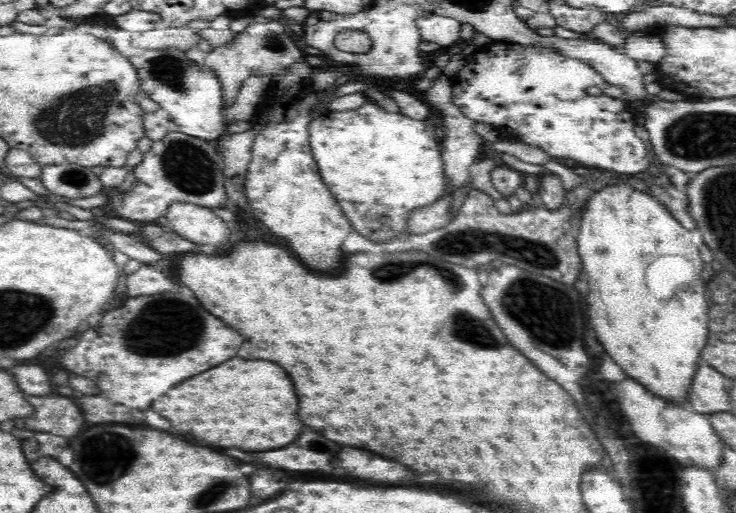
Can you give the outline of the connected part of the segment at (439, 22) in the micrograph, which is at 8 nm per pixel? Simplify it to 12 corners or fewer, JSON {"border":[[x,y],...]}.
{"border":[[429,13],[416,20],[428,42],[460,43],[462,22]]}

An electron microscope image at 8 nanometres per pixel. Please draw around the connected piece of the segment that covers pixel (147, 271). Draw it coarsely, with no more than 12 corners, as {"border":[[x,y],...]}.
{"border":[[141,265],[127,276],[127,294],[174,290],[158,265]]}

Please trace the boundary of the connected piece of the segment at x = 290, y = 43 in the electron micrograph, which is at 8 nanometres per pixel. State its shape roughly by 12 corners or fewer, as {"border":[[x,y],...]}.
{"border":[[253,16],[206,54],[231,105],[250,76],[304,60],[290,22]]}

